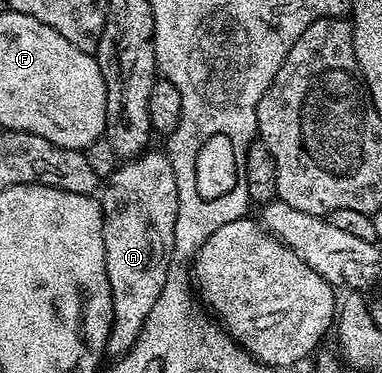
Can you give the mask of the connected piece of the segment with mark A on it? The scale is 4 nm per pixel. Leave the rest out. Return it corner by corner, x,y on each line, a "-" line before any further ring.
151,148
116,166
109,181
101,190
102,218
101,237
105,240
105,272
109,276
109,288
113,296
113,312
109,316
105,350
108,355
122,356
137,340
149,312
153,312
153,304
157,304
157,296
161,296
161,288
165,288
167,273
173,265
177,224
177,176
173,176
173,164
166,153
159,151
158,154

